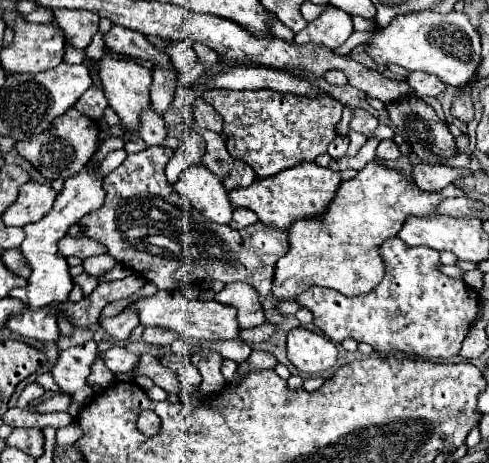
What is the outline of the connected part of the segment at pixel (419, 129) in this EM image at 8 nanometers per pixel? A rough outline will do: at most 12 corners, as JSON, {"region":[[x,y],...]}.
{"region":[[410,95],[386,105],[390,121],[424,163],[454,155],[448,125]]}

